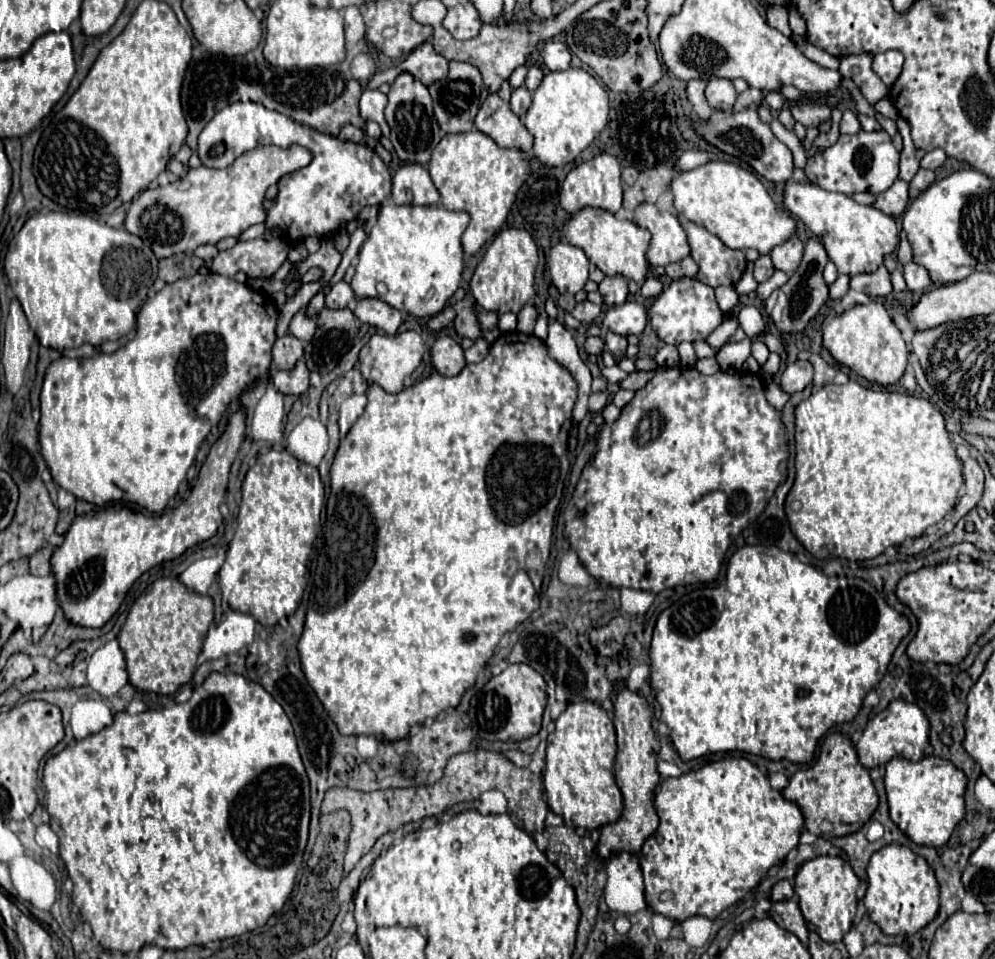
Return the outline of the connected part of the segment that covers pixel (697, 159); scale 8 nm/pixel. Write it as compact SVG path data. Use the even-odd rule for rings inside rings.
M685 151L677 161L677 171L689 171L699 165L705 165L709 161L707 151Z

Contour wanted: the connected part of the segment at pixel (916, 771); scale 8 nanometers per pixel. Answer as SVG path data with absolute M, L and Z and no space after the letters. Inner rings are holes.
M923 757L917 763L891 759L885 769L885 791L893 823L917 845L943 847L957 823L965 817L963 793L967 779L963 771L941 757Z

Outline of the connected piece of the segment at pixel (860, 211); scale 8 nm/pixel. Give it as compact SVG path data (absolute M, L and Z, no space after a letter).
M787 183L783 193L783 205L795 213L825 245L829 259L835 263L837 273L857 275L871 273L875 267L883 263L887 255L891 255L899 245L899 229L893 217L871 205L859 205L849 195L827 191L815 185L803 183Z

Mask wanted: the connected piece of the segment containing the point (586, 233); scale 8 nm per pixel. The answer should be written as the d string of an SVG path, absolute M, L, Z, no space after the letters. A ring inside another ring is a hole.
M585 207L579 213L571 217L571 221L563 227L565 237L571 245L577 245L585 251L587 259L597 265L607 277L623 275L625 279L631 279L639 285L647 279L649 263L647 263L647 243L651 241L651 233L643 231L643 227L635 225L629 219L617 219L613 213L605 209L593 209Z

